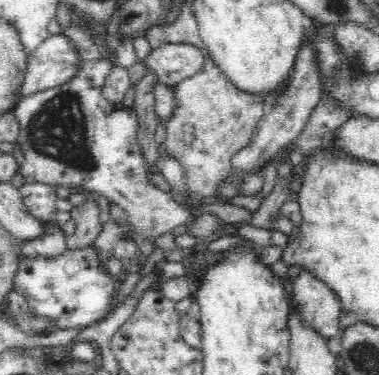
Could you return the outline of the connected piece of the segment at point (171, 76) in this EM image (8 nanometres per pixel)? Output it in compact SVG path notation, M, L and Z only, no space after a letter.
M165 43L138 60L147 71L153 71L165 86L177 85L181 80L197 74L204 65L204 53L192 44Z

